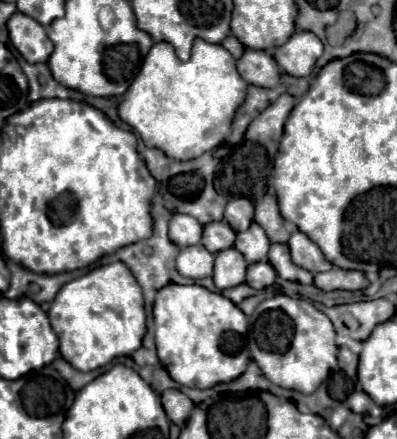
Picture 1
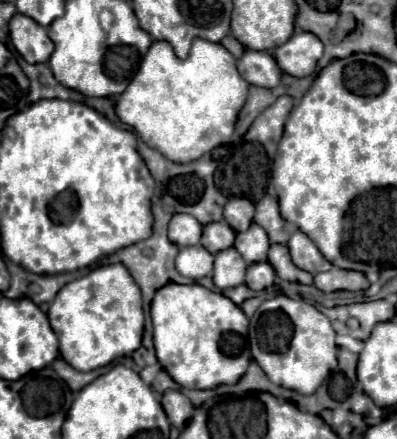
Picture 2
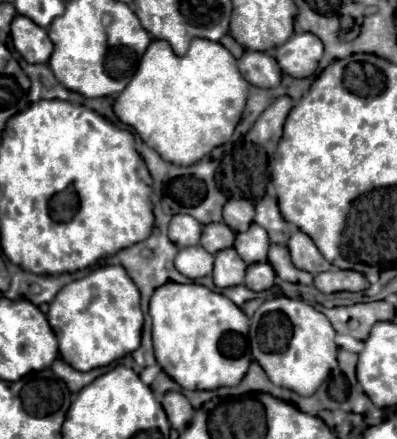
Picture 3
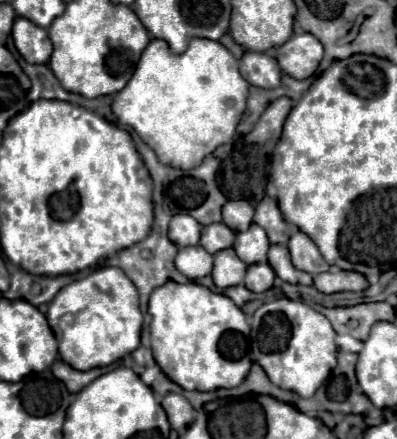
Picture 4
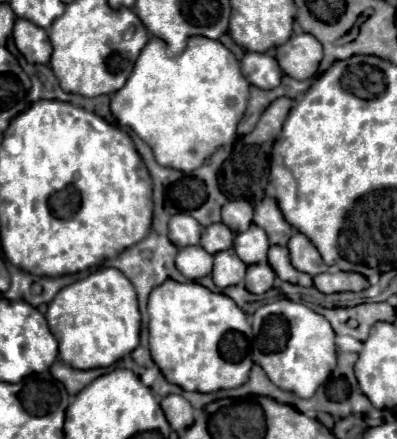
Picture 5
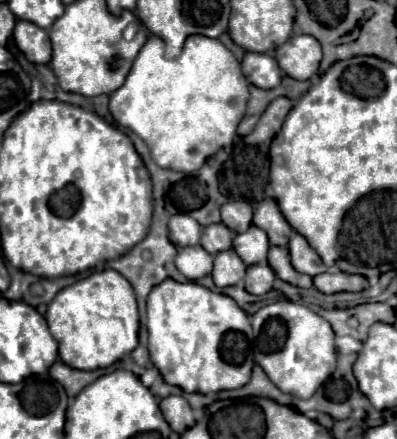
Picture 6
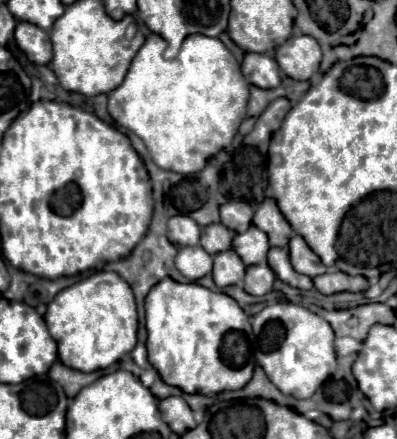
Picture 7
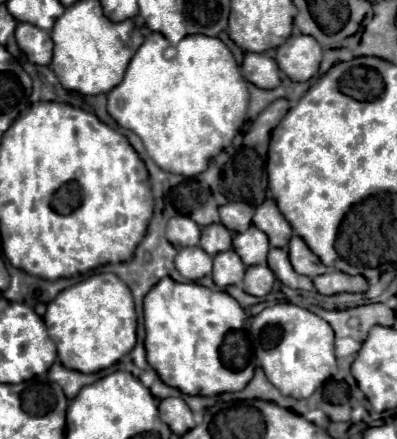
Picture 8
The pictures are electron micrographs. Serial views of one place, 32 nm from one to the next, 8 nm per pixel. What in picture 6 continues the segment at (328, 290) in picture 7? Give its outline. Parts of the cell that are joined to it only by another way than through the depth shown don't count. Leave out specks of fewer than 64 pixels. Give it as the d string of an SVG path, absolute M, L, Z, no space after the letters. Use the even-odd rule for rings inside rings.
M324 272L314 278L314 286L324 294L336 292L360 292L368 288L368 280L364 276L352 276L346 272Z

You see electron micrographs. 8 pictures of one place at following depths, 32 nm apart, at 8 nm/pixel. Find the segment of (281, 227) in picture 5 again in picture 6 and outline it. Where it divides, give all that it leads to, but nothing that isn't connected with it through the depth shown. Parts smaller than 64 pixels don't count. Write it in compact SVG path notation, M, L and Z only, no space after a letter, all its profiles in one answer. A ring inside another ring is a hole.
M264 198L256 206L256 210L254 210L254 224L268 234L272 246L286 246L288 244L292 228L284 220L284 216L282 216L276 200Z

